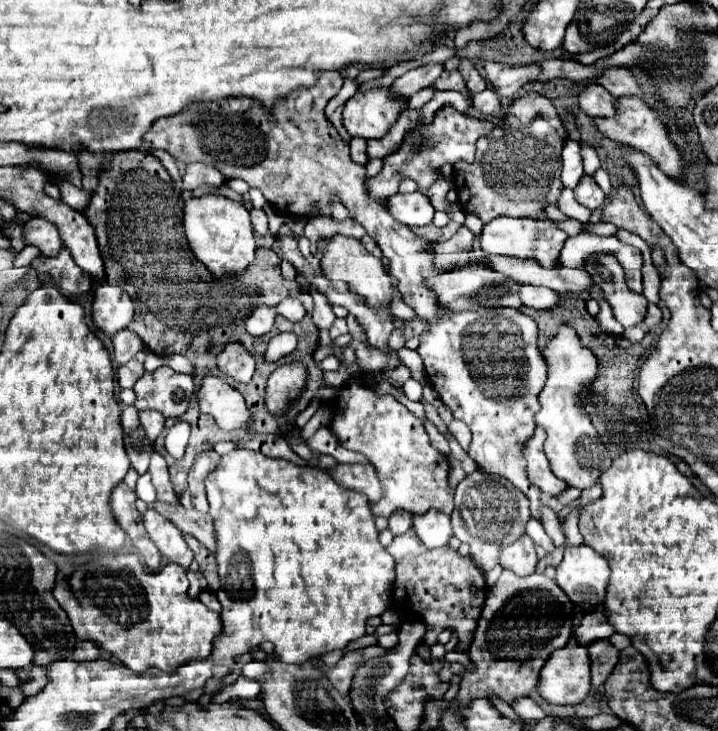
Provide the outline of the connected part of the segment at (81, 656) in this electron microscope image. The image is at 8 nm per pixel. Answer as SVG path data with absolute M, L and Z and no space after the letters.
M80 641L74 649L76 661L92 661L92 659L98 659L98 655L100 655L100 651L92 641Z

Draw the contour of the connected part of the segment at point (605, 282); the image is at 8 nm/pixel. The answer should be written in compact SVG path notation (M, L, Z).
M596 253L586 259L584 267L592 275L594 283L604 291L614 317L624 327L632 327L644 319L648 301L644 295L636 295L626 287L624 267L612 253Z

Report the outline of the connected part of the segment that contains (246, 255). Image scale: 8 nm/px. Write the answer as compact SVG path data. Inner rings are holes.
M202 195L186 201L184 205L184 233L192 253L202 261L216 277L226 273L242 273L254 261L254 235L250 225L250 213L244 205L234 203L220 195Z

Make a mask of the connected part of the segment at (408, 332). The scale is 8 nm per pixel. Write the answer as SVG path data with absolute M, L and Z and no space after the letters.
M414 317L414 319L410 319L410 321L404 323L404 335L406 335L406 339L410 339L414 335L420 335L424 329L426 327L422 327L422 323L418 321L418 317Z

